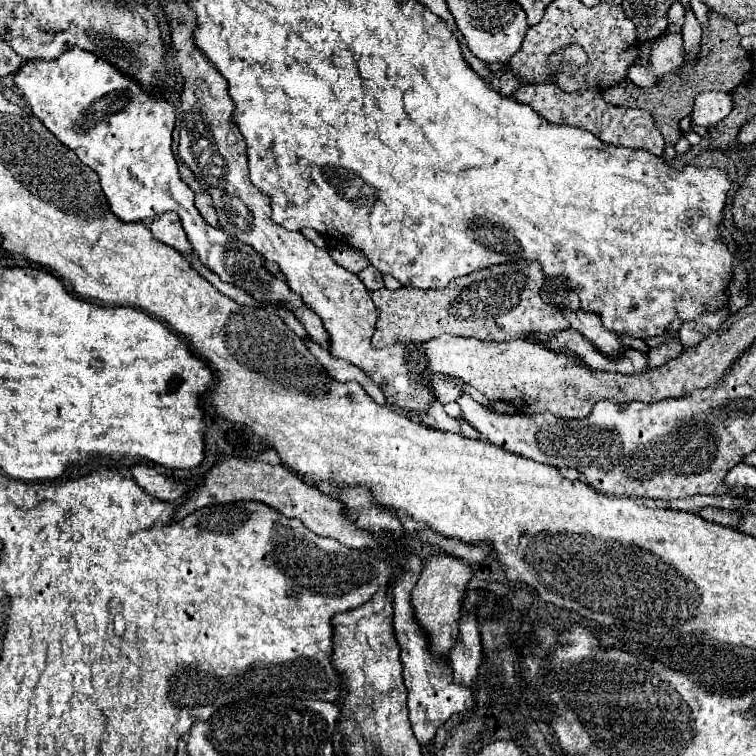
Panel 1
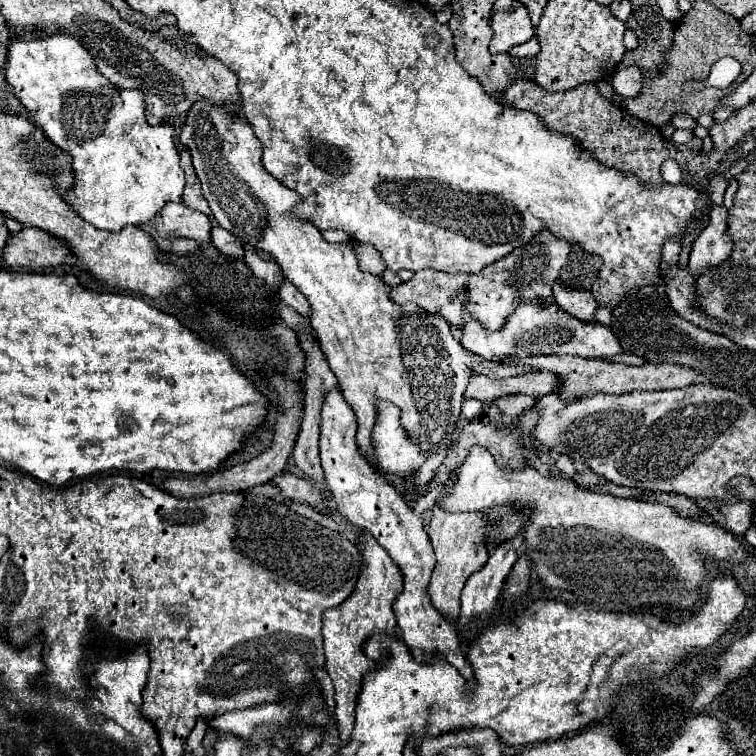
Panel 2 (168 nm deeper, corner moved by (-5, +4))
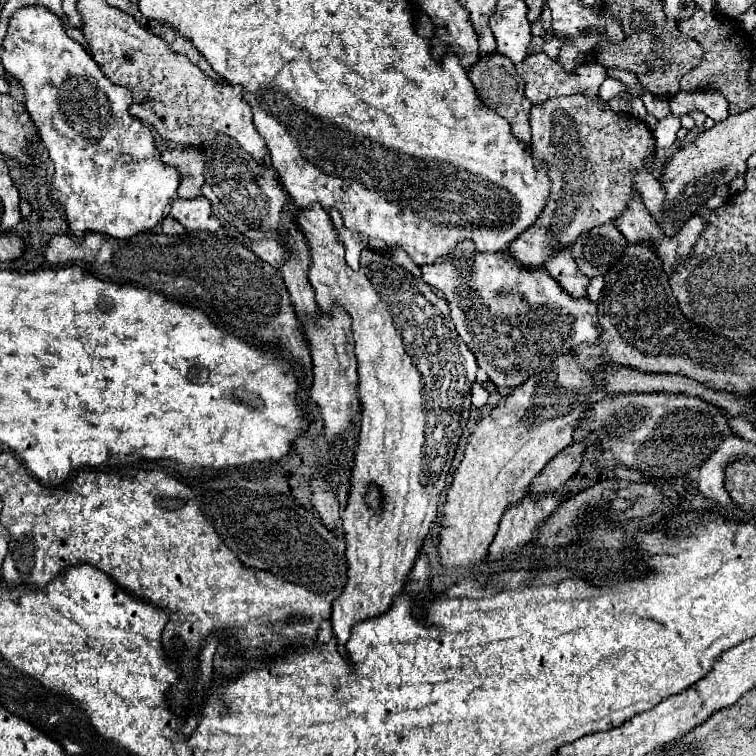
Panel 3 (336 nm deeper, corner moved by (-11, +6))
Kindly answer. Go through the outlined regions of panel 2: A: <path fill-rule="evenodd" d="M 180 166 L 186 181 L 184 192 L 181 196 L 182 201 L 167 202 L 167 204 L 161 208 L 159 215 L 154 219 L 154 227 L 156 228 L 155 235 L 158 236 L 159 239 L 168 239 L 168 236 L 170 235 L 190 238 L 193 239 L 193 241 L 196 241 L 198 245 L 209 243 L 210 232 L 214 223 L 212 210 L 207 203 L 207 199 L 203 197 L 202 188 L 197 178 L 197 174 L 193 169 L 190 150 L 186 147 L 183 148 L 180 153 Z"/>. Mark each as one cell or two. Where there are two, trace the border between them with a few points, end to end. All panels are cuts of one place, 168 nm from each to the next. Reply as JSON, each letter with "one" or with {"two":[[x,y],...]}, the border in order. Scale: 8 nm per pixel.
{"A":{"two":[[181,201],[192,209],[197,209],[211,218]]}}

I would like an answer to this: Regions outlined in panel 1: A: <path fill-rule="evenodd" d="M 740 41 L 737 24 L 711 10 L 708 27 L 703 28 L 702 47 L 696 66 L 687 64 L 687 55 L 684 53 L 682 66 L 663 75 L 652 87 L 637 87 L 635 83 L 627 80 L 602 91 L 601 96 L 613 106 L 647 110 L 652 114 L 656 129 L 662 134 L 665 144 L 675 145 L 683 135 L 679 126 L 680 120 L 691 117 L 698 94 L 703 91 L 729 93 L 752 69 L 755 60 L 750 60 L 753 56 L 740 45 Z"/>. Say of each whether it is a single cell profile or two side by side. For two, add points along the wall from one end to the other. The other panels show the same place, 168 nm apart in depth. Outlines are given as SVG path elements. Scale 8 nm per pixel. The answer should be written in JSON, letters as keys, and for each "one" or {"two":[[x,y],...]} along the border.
{"A":"one"}

